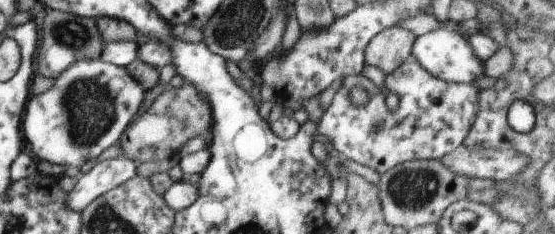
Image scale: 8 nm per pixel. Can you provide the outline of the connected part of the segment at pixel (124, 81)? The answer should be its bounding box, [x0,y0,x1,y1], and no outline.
[23,58,145,169]

